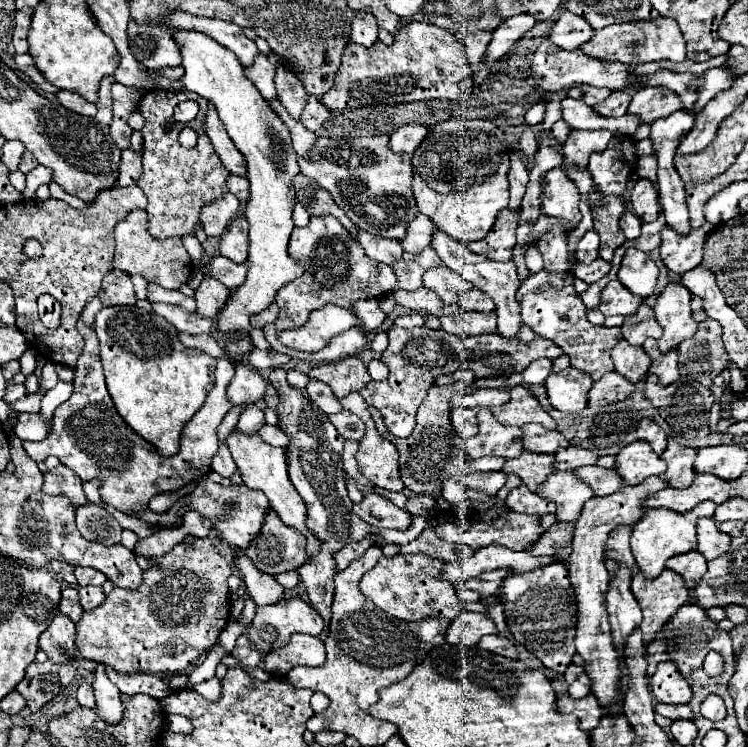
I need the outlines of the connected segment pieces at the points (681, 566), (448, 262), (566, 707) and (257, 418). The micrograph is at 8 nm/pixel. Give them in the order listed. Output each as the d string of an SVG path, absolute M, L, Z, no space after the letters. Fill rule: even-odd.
M690 551L690 553L682 553L682 555L668 559L666 569L678 573L684 579L686 587L694 589L694 585L698 585L698 581L706 573L706 559L698 555L696 551Z
M434 231L432 235L432 249L438 253L438 257L444 261L446 267L458 271L462 275L462 279L466 279L468 283L472 283L472 287L484 291L496 305L496 315L498 315L498 329L496 333L502 337L516 337L518 329L520 329L520 321L518 321L518 301L516 301L516 291L520 287L520 279L514 267L514 261L508 263L496 263L490 261L482 255L470 253L470 249L466 245L462 245L460 241L454 241L452 237L446 237L446 233L442 231Z
M564 695L556 701L558 713L572 713L576 715L582 731L592 731L600 719L602 719L602 707L598 705L594 695L586 695L582 699L572 699L570 695Z
M244 405L244 411L240 415L240 421L238 421L238 431L258 431L262 425L264 425L264 413L254 405Z

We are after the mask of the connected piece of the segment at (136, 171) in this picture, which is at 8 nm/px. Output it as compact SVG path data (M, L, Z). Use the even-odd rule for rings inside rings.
M132 149L122 151L120 177L118 177L118 183L116 183L116 185L122 185L122 187L134 185L134 183L138 183L140 173L142 173L142 159L140 159L140 153L138 153L138 151L132 151Z

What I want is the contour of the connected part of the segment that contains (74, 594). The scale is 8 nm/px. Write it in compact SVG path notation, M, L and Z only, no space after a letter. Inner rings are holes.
M64 587L64 589L62 589L60 611L62 611L64 615L68 615L74 623L80 621L82 609L80 609L80 595L78 595L78 589L74 589L74 587ZM72 611L74 611L74 613L72 613Z

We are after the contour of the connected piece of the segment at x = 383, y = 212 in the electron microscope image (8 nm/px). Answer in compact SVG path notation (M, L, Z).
M386 135L360 137L352 141L318 137L308 159L298 157L298 167L300 173L328 189L354 225L370 235L400 241L406 235L408 221L412 221L418 213L412 195L410 155L392 153Z

